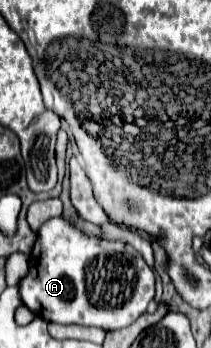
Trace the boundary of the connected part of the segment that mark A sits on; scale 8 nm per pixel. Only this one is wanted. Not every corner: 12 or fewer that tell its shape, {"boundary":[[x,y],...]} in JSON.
{"boundary":[[52,217],[18,283],[48,323],[114,331],[154,299],[128,243]]}

